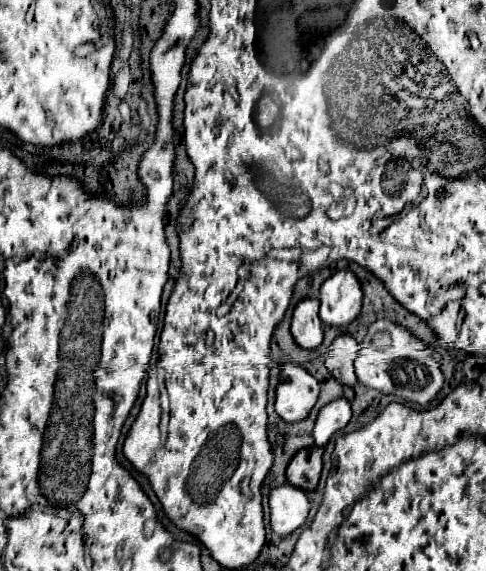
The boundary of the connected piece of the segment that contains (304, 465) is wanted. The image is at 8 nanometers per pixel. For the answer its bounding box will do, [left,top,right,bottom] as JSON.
[286,447,322,491]

